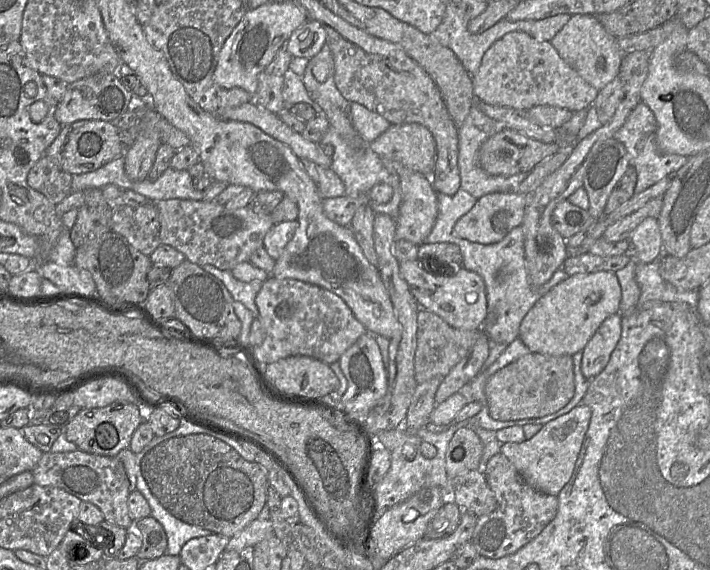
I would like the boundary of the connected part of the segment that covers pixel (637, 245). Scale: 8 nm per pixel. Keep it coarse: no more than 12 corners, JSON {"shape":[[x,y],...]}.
{"shape":[[658,218],[642,220],[630,236],[636,263],[665,255]]}

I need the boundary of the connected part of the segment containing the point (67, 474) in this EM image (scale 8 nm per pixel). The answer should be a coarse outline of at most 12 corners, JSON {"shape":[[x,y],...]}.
{"shape":[[43,453],[35,484],[94,504],[107,522],[134,528],[129,481],[116,457]]}

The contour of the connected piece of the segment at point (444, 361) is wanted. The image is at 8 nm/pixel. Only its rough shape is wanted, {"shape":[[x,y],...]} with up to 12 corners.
{"shape":[[417,314],[416,383],[445,377],[481,329],[454,328],[437,314]]}

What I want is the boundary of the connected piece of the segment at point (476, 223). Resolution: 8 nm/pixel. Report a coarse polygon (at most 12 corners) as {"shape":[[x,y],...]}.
{"shape":[[496,192],[477,199],[454,234],[480,244],[521,226],[529,196]]}

